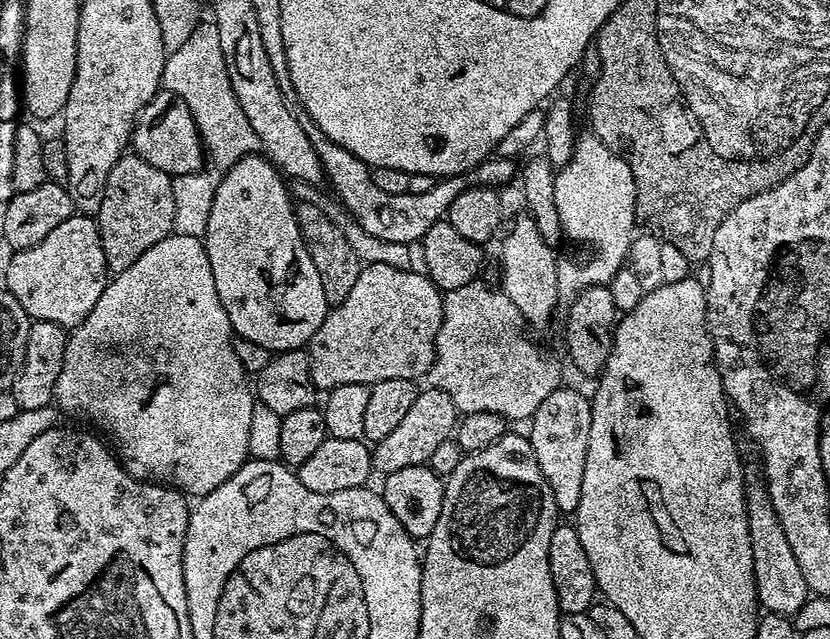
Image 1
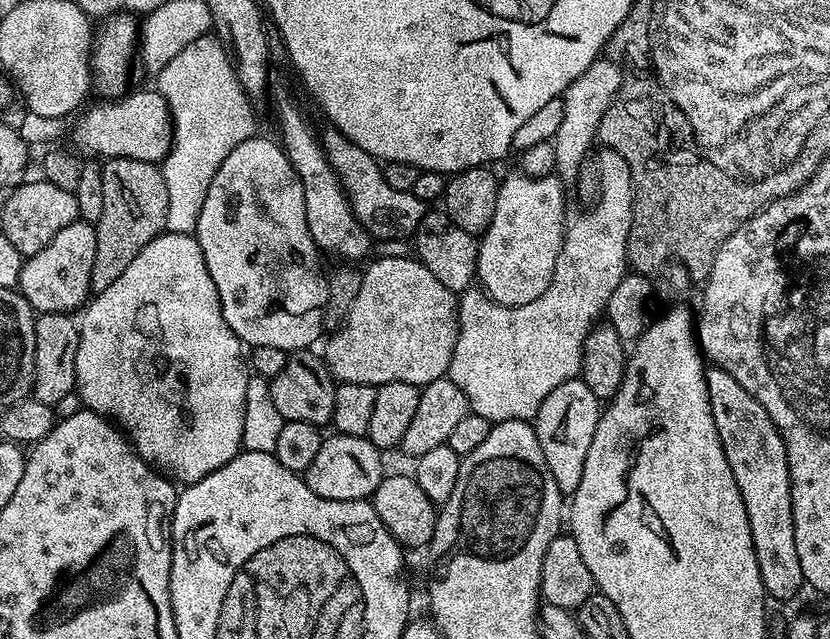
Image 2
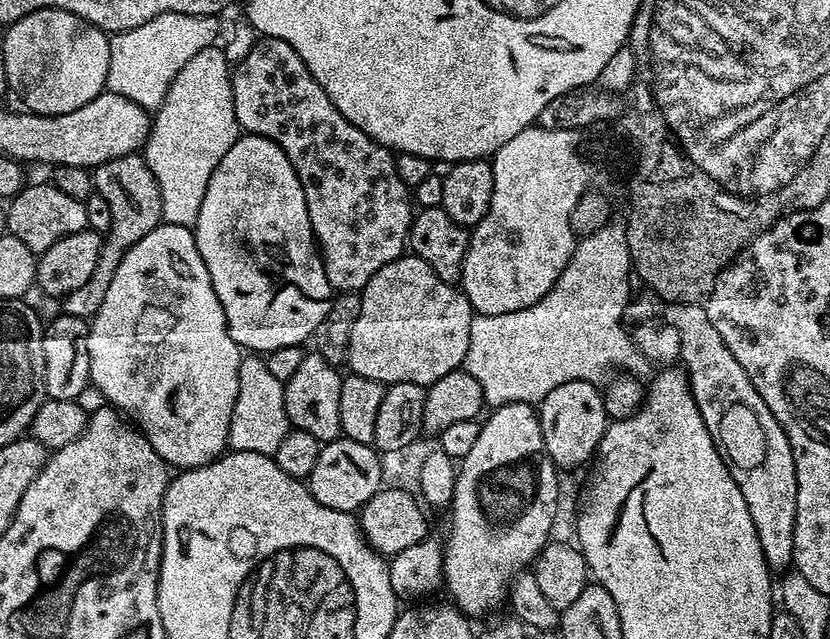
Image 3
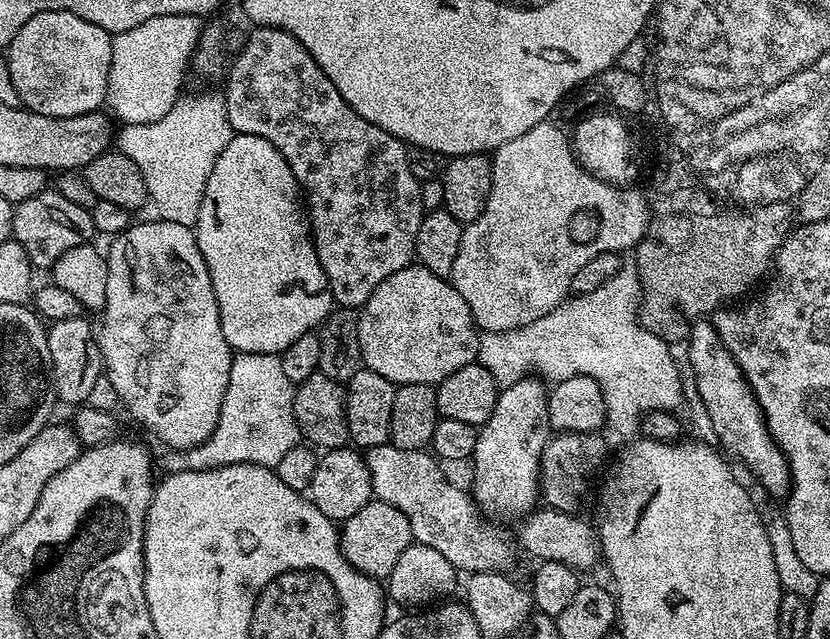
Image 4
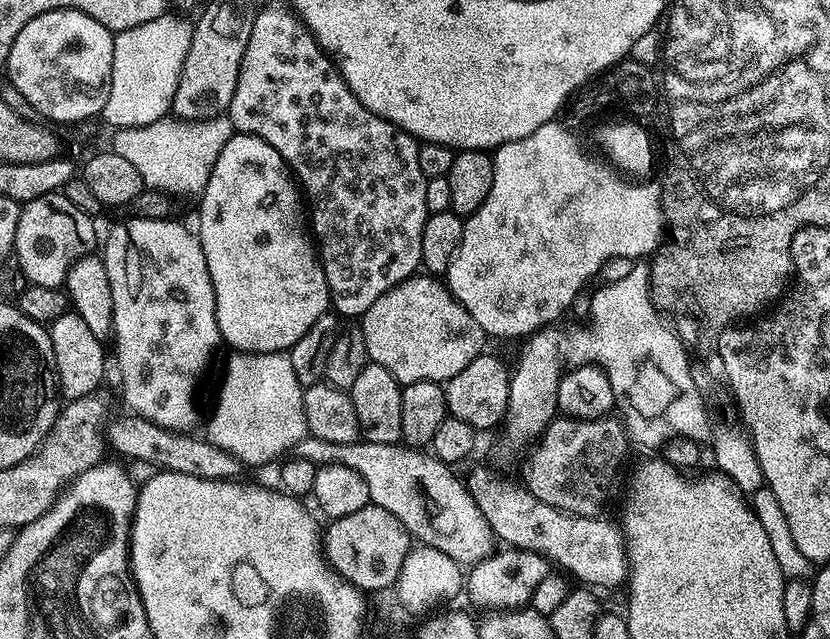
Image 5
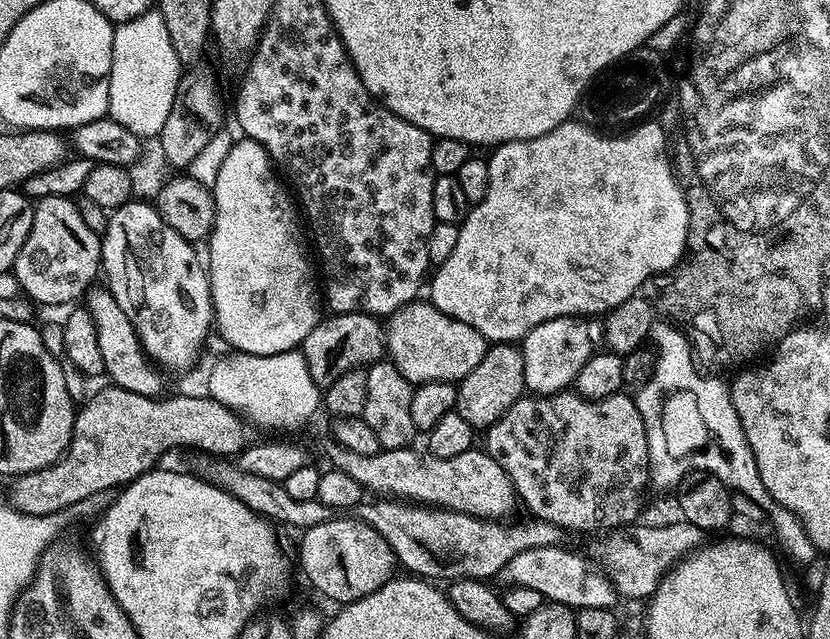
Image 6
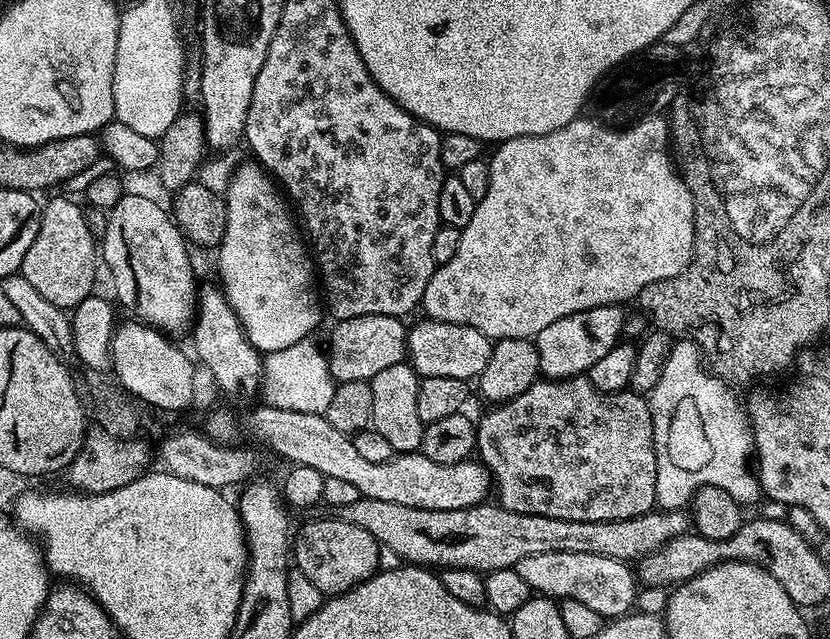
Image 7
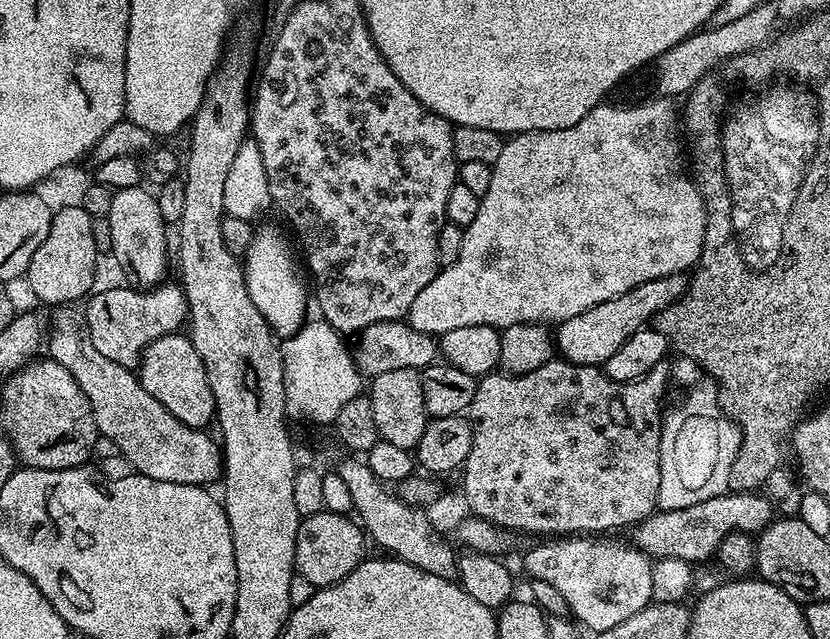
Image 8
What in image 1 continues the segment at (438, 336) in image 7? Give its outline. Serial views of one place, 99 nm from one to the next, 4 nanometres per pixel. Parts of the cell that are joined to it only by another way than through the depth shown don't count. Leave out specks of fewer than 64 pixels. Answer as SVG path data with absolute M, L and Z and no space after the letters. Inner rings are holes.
M365 263L358 274L358 282L354 282L354 290L350 290L350 294L346 294L346 302L335 305L329 311L328 317L322 322L322 326L318 326L318 330L312 335L311 340L306 345L308 353L308 361L310 362L310 374L312 375L312 383L320 390L331 390L338 386L346 386L347 384L367 384L369 386L382 382L386 378L406 378L415 381L423 377L425 372L432 364L435 358L435 344L438 338L439 326L443 320L443 297L440 289L434 286L431 278L424 275L423 271L407 272L404 268L395 268L392 264L368 264Z

